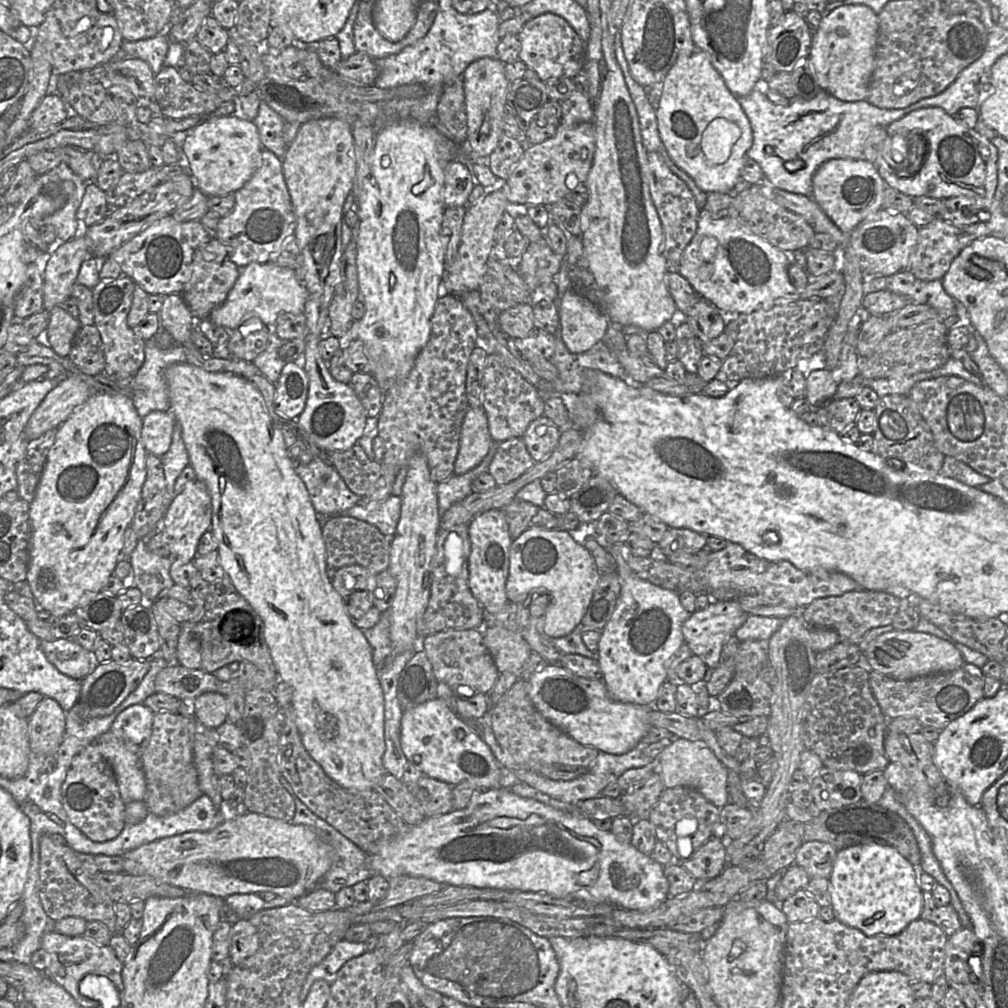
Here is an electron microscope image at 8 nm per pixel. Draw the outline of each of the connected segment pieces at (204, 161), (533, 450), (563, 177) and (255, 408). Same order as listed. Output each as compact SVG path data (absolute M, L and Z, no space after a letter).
M229 115L208 119L187 130L182 146L186 169L196 188L208 198L235 193L252 177L261 164L263 146L257 127L252 121Z
M542 415L525 430L522 440L535 462L544 460L557 446L561 429Z
M573 91L561 102L562 117L556 134L524 151L502 186L511 204L551 206L570 194L579 184L585 184L596 147L594 114L588 96Z
M189 363L173 364L165 369L163 375L169 390L170 413L181 427L182 438L189 455L189 465L194 469L197 478L204 482L211 496L212 521L209 531L218 543L217 552L220 564L226 577L262 620L263 637L276 667L278 678L290 685L293 690L292 708L304 747L324 772L342 787L358 790L373 788L377 780L386 773L383 766L384 698L379 675L373 665L371 647L363 631L355 626L354 620L346 612L341 597L328 577L326 549L321 532L322 519L312 505L305 484L291 464L280 428L272 421L260 391L249 380L241 376L226 372L208 372Z

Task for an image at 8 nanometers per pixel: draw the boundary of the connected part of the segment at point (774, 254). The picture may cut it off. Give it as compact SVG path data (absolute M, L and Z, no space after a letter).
M704 208L699 212L696 233L682 253L678 273L688 280L702 298L711 302L718 310L728 315L740 315L798 301L799 293L788 277L788 267L792 263L794 261L789 253L749 232L733 218L714 218Z

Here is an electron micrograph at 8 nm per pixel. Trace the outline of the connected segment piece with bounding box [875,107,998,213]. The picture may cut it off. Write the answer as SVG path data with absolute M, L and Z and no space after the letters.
M939 107L914 110L891 123L886 129L889 130L890 135L902 134L908 140L915 133L922 134L926 139L926 145L924 143L919 161L923 164L916 174L908 176L897 174L884 160L881 150L875 161L875 166L887 187L911 198L969 197L980 211L988 212L998 183L998 152L990 140L975 129L970 129L959 123L953 116L948 115Z

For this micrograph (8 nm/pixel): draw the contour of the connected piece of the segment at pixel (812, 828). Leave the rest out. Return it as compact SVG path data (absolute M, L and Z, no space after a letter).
M863 799L838 809L816 812L813 819L803 823L803 843L820 841L832 845L836 851L858 845L876 843L895 848L914 867L920 868L921 853L915 835L907 822L895 812L878 803Z

